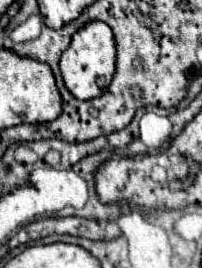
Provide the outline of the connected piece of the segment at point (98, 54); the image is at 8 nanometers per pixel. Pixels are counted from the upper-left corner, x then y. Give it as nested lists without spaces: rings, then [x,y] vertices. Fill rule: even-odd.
[[[94,20],[92,24],[86,24],[80,32],[76,32],[76,36],[72,36],[70,48],[60,58],[60,72],[64,78],[64,86],[78,100],[92,100],[102,96],[112,82],[114,70],[116,70],[114,36],[112,36],[112,30],[98,20]]]

